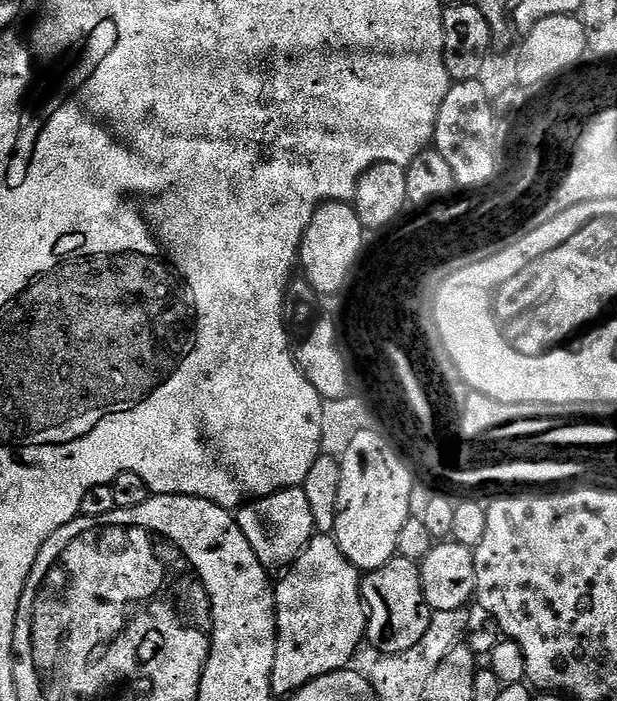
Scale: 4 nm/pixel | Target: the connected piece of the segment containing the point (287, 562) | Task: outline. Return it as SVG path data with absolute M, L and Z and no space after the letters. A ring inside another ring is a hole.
M303 487L287 488L247 501L235 513L235 518L242 534L246 534L246 542L250 542L250 550L254 550L258 562L262 562L265 572L269 574L280 574L287 570L316 532L314 514L310 514L310 501Z

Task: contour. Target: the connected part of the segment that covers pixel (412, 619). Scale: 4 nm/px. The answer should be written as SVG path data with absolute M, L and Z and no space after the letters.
M396 555L393 560L386 562L386 566L367 573L361 579L360 593L364 599L364 611L368 614L366 640L377 648L381 657L409 650L426 634L433 611L428 607L426 594L422 590L420 565L417 561Z

